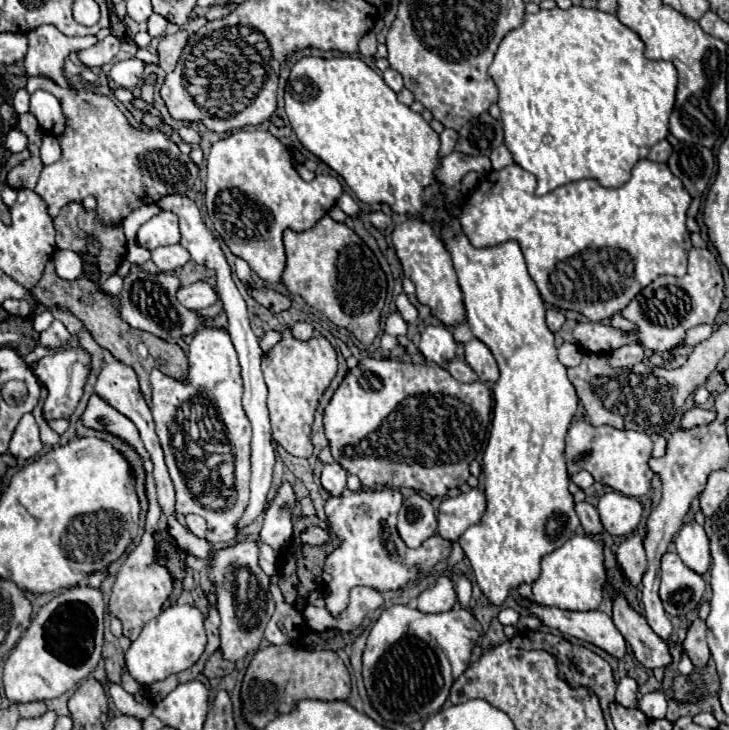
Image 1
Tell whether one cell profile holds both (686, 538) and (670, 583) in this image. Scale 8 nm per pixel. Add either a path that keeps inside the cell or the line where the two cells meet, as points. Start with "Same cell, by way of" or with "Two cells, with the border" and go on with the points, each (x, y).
Two cells, with the border (676, 553), (691, 570), (703, 575)

